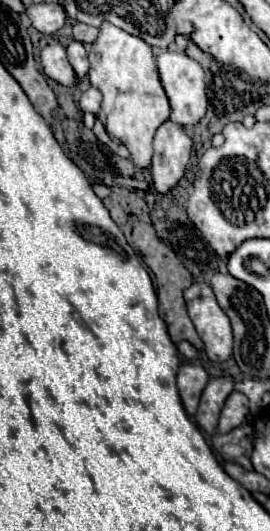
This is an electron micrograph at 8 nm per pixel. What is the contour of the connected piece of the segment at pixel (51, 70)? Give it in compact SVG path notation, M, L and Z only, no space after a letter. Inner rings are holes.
M52 42L46 48L42 48L42 68L48 78L52 78L54 82L58 82L66 88L72 88L78 84L76 72L70 66L70 62L66 58L66 50L60 42Z

